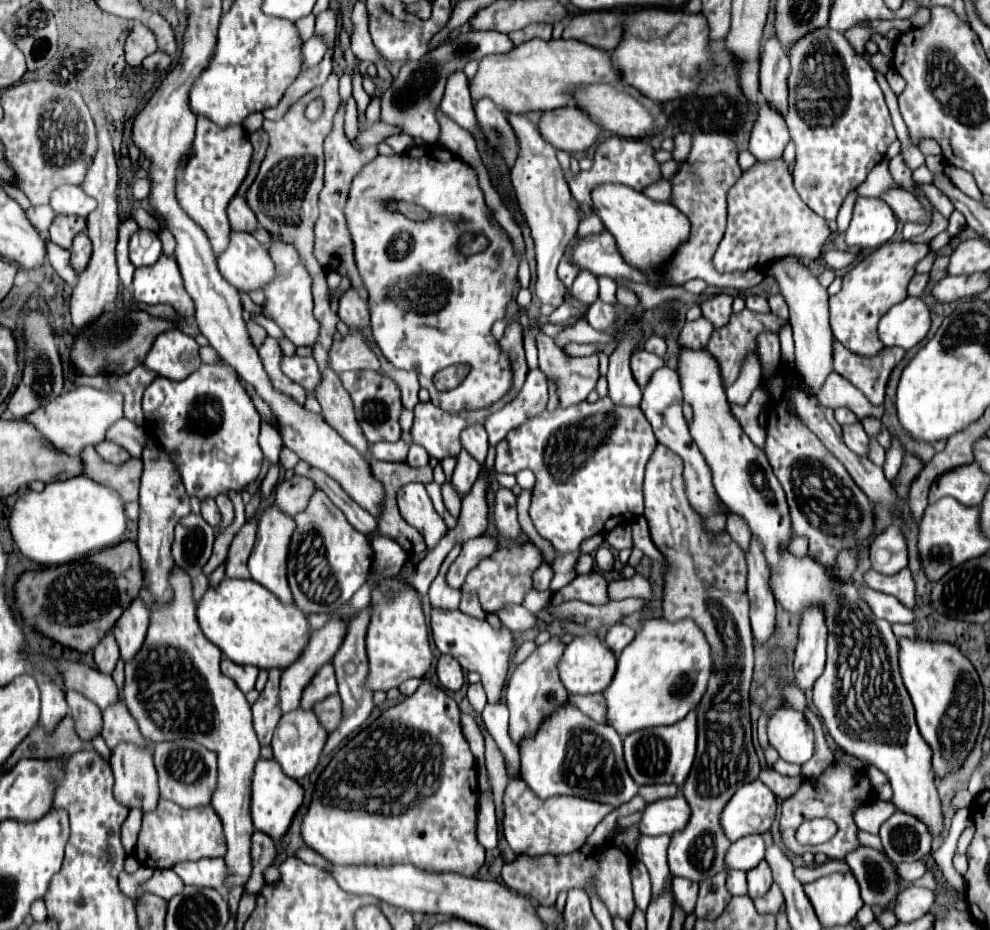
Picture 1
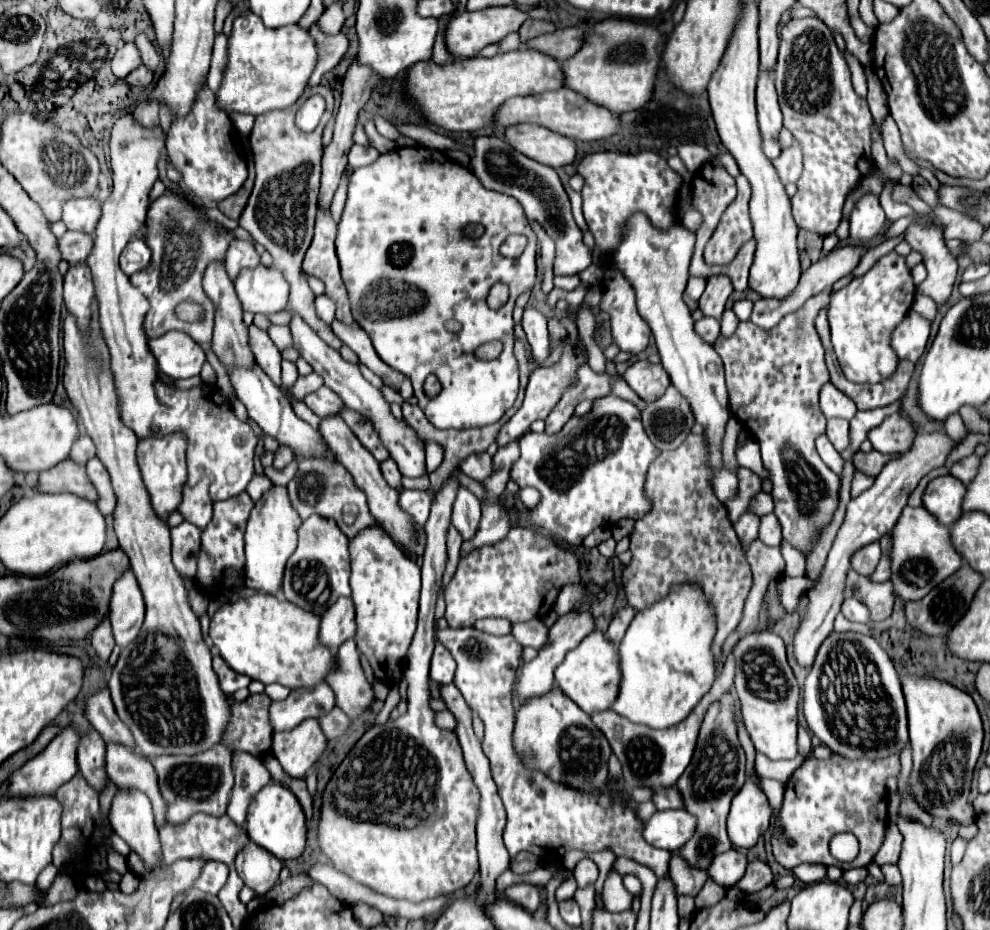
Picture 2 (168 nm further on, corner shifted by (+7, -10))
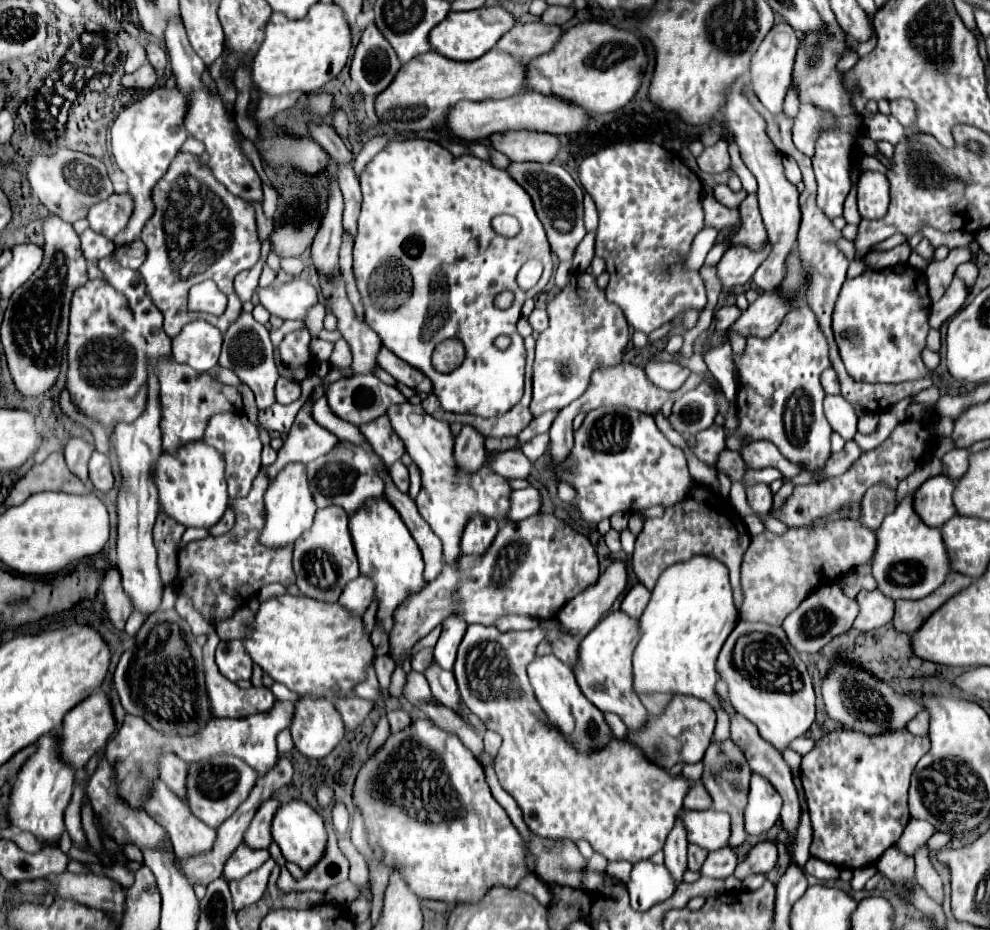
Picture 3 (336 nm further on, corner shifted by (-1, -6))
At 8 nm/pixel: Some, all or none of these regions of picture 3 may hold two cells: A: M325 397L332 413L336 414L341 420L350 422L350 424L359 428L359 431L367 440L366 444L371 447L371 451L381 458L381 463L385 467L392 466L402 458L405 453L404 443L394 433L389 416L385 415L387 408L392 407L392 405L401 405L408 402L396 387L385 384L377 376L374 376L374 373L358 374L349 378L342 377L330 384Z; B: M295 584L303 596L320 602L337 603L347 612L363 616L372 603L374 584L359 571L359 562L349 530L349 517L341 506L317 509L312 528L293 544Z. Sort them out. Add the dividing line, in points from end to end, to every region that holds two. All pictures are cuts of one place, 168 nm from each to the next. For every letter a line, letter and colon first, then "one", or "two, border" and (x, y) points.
A: two, border (384, 415), (380, 415), (357, 426)
B: two, border (360, 575), (352, 579), (343, 588), (337, 602)

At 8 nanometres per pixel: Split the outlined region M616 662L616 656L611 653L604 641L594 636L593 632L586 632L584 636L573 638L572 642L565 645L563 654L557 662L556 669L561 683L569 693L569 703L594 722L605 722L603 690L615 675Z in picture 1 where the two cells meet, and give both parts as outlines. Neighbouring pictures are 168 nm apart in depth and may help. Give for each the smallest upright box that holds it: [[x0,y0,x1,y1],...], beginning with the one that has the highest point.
[[556,632,616,694],[568,693,604,723]]

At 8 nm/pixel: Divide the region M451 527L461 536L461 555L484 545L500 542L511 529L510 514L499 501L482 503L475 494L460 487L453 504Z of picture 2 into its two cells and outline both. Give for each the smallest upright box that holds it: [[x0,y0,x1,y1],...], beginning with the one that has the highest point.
[[451,487,483,543],[461,501,511,555]]

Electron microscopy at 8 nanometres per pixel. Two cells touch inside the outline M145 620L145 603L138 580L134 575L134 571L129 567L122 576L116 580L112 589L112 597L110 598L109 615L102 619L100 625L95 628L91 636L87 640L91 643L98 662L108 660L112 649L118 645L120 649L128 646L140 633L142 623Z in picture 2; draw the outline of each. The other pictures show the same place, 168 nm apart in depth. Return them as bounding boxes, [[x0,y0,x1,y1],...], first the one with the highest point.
[[108,567,145,649],[87,616,116,662]]

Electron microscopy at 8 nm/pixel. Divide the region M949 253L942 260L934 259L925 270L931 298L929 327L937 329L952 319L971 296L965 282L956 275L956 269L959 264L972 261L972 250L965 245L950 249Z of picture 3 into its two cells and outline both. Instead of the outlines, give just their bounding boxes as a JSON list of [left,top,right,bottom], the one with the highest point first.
[[925,245,973,303],[929,273,971,328]]

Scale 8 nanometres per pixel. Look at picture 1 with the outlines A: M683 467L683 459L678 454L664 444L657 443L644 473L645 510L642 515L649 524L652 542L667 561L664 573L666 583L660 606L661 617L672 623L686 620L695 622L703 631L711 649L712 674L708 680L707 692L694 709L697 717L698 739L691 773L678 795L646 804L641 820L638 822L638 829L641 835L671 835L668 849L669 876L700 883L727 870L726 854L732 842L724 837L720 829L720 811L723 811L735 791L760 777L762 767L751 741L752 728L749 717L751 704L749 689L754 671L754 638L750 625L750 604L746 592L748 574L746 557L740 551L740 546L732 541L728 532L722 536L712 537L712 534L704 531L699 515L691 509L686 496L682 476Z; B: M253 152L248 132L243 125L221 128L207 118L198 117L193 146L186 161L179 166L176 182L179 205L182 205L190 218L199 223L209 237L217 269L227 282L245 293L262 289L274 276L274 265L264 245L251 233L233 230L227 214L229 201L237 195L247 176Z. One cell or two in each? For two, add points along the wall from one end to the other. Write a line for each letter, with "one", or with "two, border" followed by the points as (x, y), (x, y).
A: two, border (680, 791), (690, 809), (690, 814), (682, 828), (676, 830), (671, 835)
B: two, border (231, 228), (227, 235), (227, 244), (221, 250), (215, 252)

